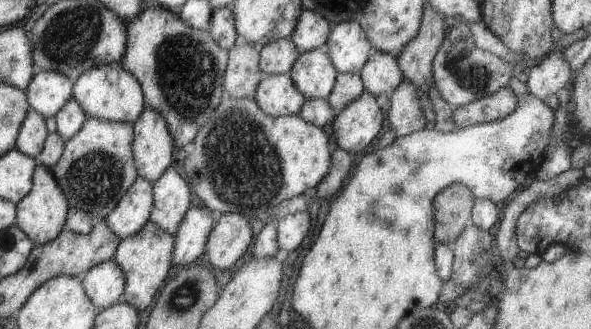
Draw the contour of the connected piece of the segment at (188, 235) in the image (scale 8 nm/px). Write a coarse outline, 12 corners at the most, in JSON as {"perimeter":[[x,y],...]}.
{"perimeter":[[191,205],[174,234],[174,263],[204,258],[215,222]]}

